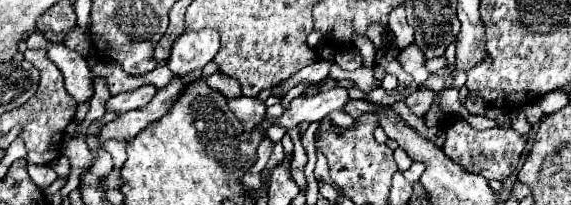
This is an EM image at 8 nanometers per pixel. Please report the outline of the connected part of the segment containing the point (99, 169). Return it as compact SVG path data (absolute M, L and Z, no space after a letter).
M101 128L95 129L92 134L87 134L87 138L85 138L87 148L96 157L93 165L80 176L80 180L85 184L93 184L99 178L107 176L114 167L111 155L101 148L99 140L97 140L99 132L101 132Z

